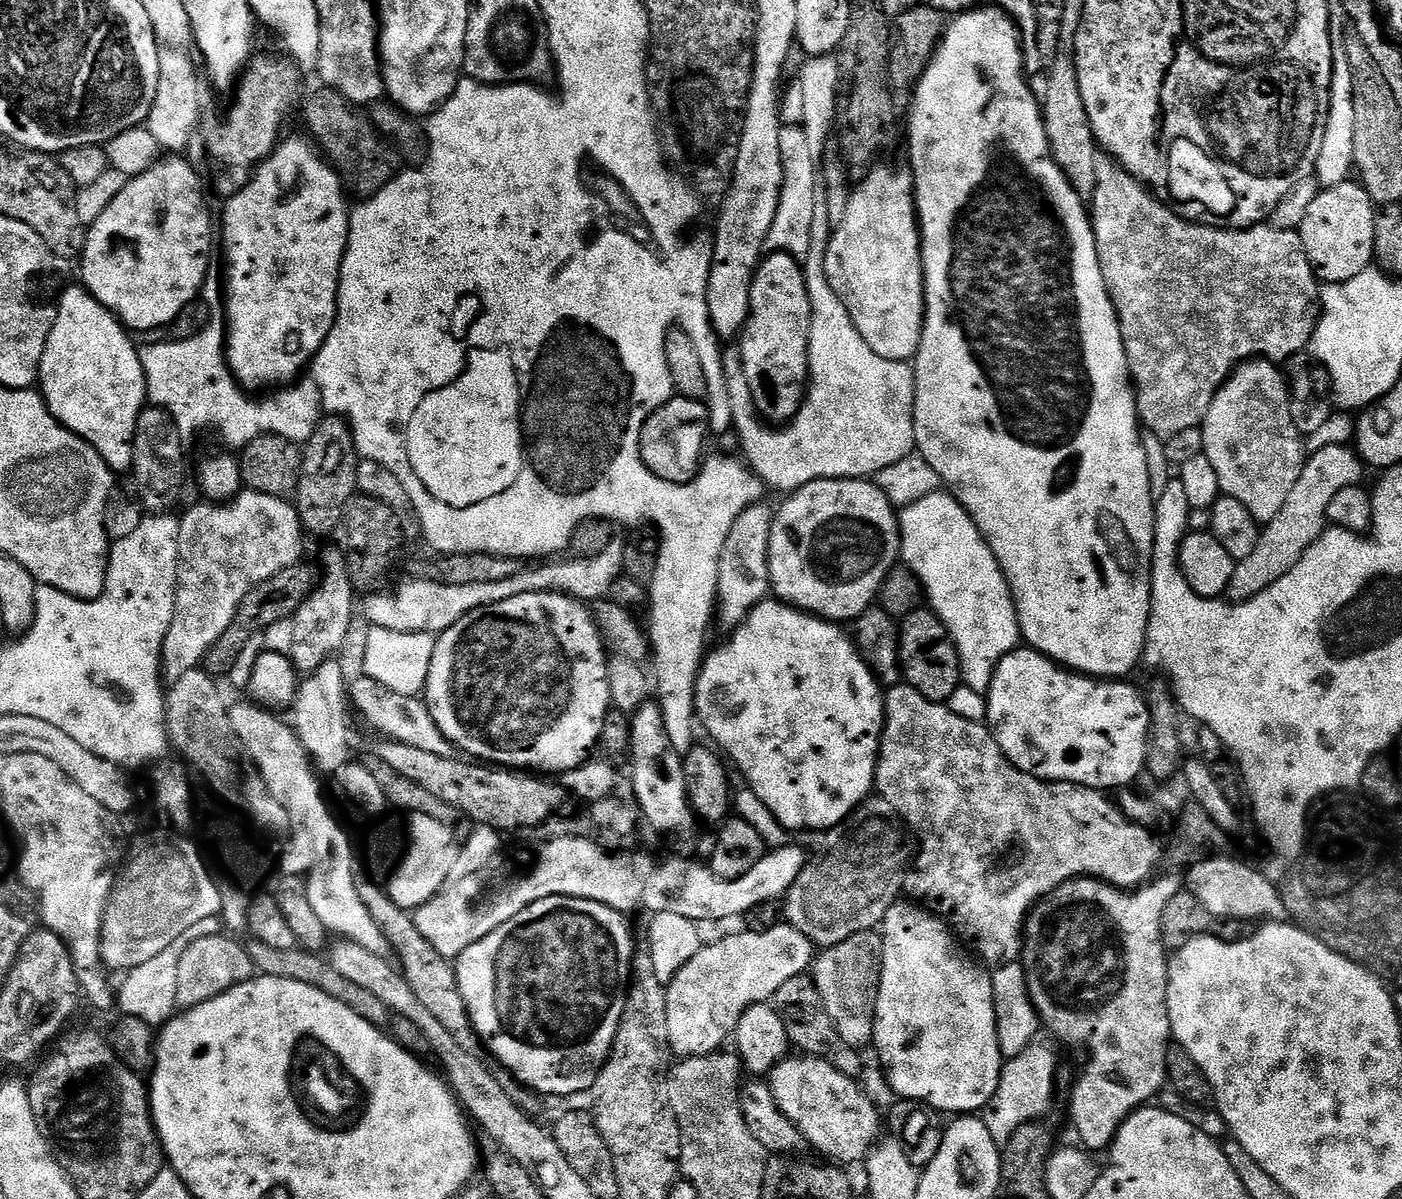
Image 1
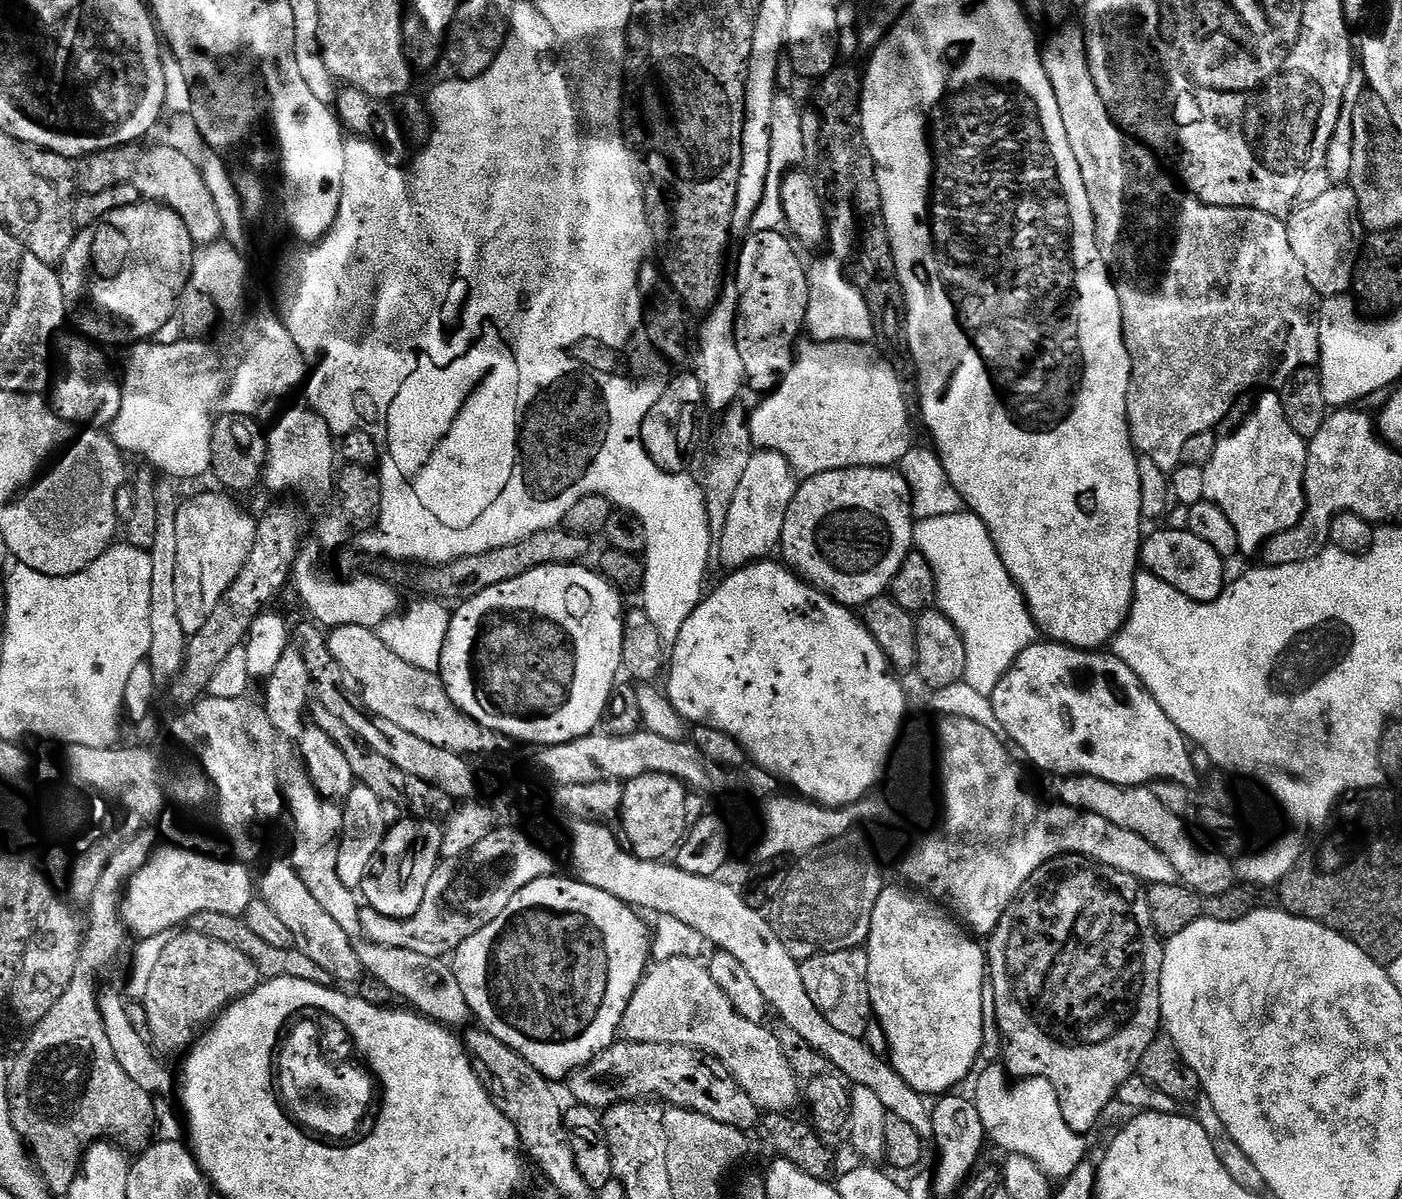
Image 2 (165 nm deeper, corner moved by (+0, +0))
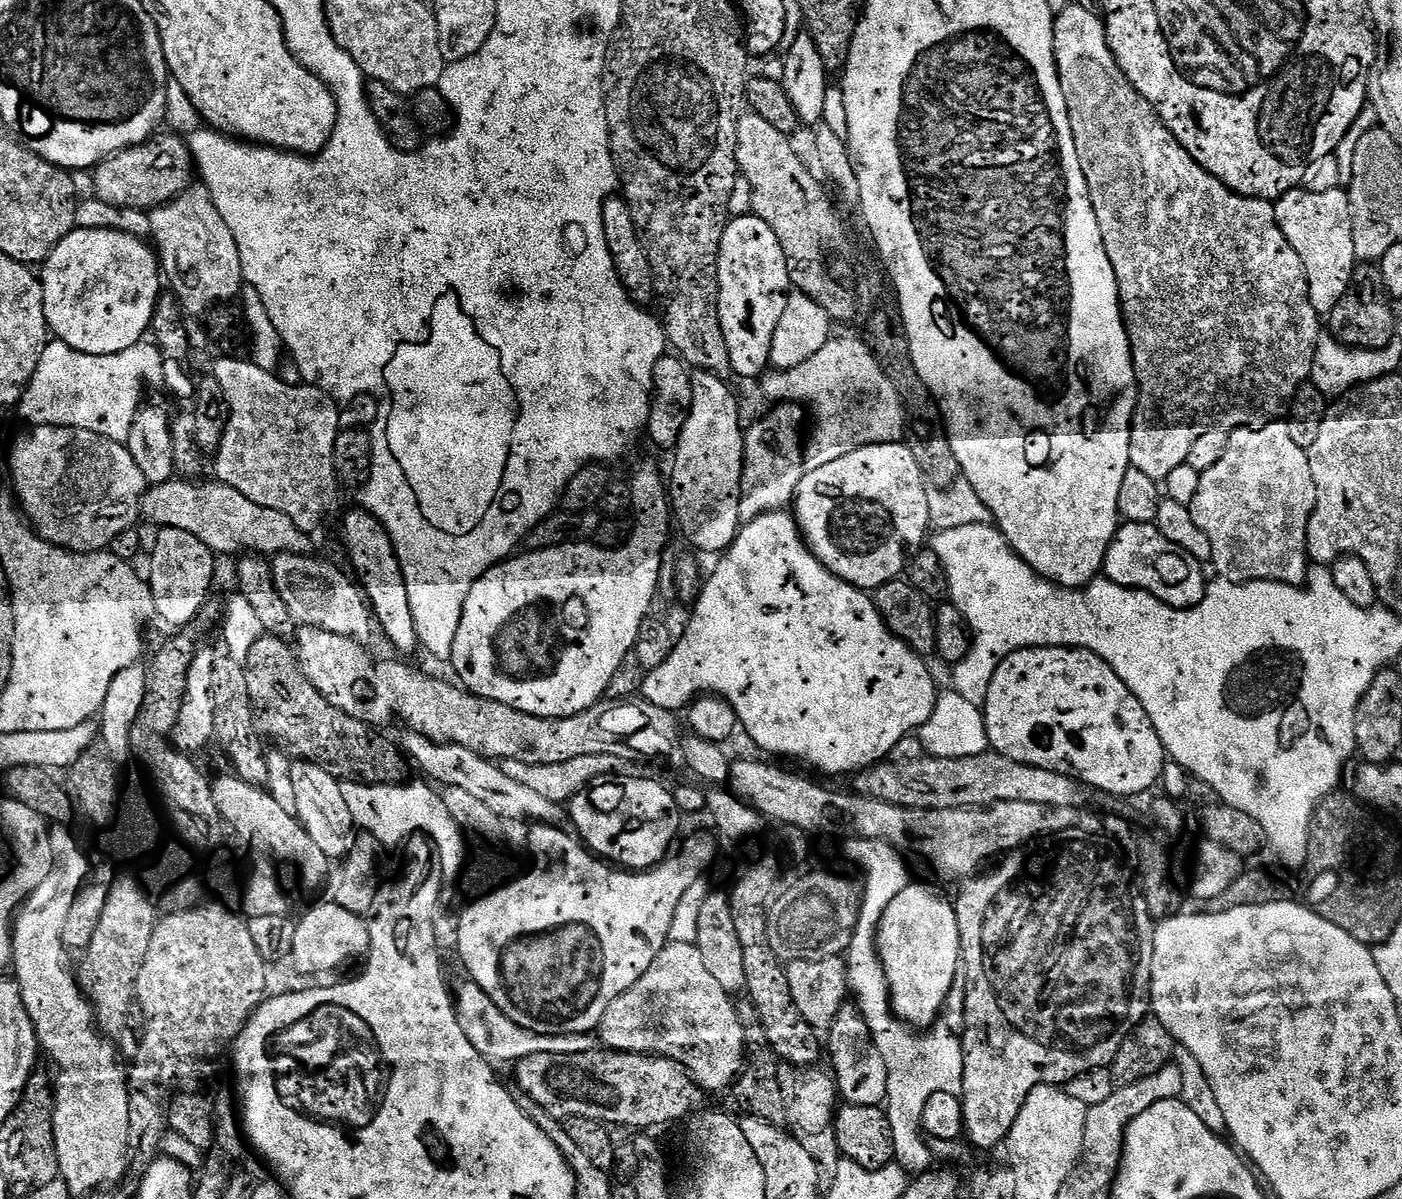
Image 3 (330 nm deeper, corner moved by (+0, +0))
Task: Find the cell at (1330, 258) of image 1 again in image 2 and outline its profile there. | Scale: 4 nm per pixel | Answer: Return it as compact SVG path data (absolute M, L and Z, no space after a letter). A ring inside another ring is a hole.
M1350 186L1328 187L1310 205L1297 207L1286 223L1290 246L1294 246L1298 262L1306 266L1306 278L1310 278L1310 286L1314 286L1317 297L1345 295L1353 287L1362 251L1362 221L1355 190Z

